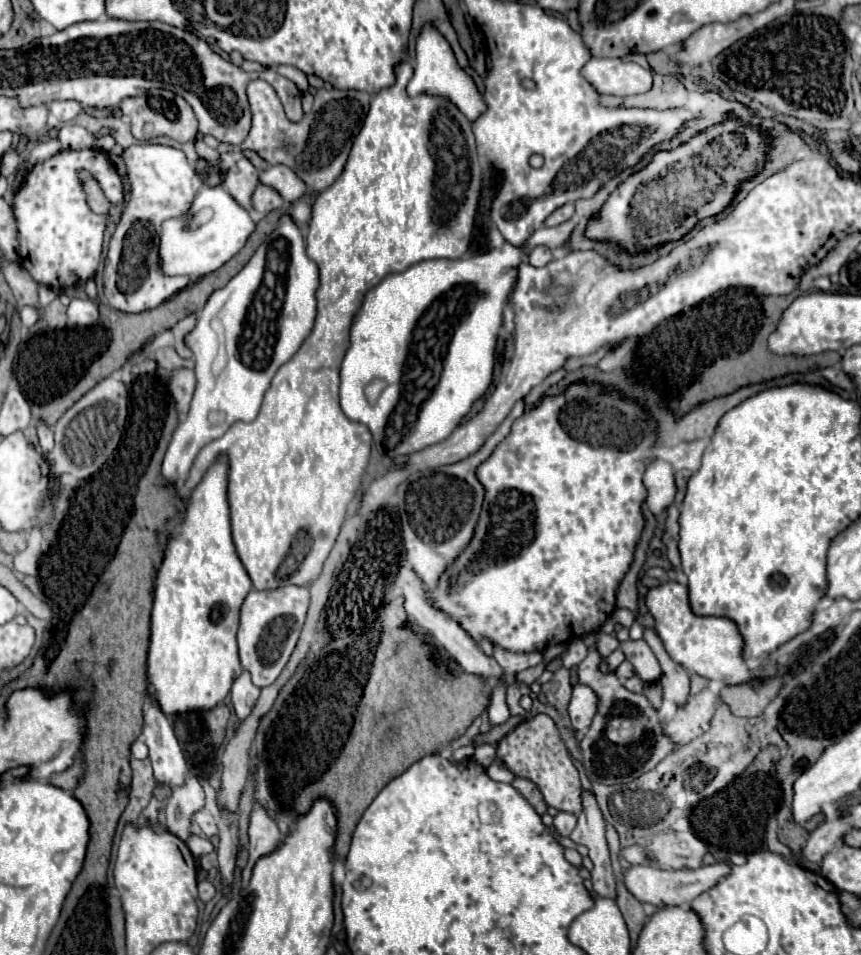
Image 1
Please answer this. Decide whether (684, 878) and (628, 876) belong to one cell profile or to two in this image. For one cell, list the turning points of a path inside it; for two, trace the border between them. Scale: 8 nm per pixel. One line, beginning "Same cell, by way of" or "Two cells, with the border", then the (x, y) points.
Same cell, by way of (656, 879)

